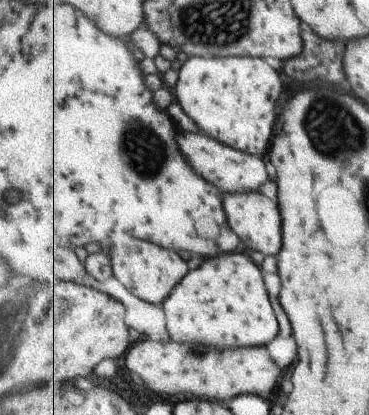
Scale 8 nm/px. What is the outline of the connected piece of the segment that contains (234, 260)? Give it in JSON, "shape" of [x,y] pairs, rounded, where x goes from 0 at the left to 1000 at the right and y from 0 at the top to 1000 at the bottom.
{"shape":[[[648,607],[558,624],[539,646],[515,651],[504,670],[458,711],[444,730],[444,745],[461,812],[488,827],[528,827],[591,841],[705,836],[745,819],[756,805],[756,771],[734,737],[734,713],[718,689],[713,655],[686,624]]]}

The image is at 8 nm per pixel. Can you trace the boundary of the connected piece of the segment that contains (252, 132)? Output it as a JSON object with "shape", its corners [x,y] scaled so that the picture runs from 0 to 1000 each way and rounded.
{"shape":[[[518,135],[491,159],[488,190],[474,212],[474,241],[539,313],[583,330],[604,347],[675,366],[678,373],[713,376],[729,352],[740,304],[751,289],[751,246],[767,222],[767,198],[737,152],[702,140]]]}

